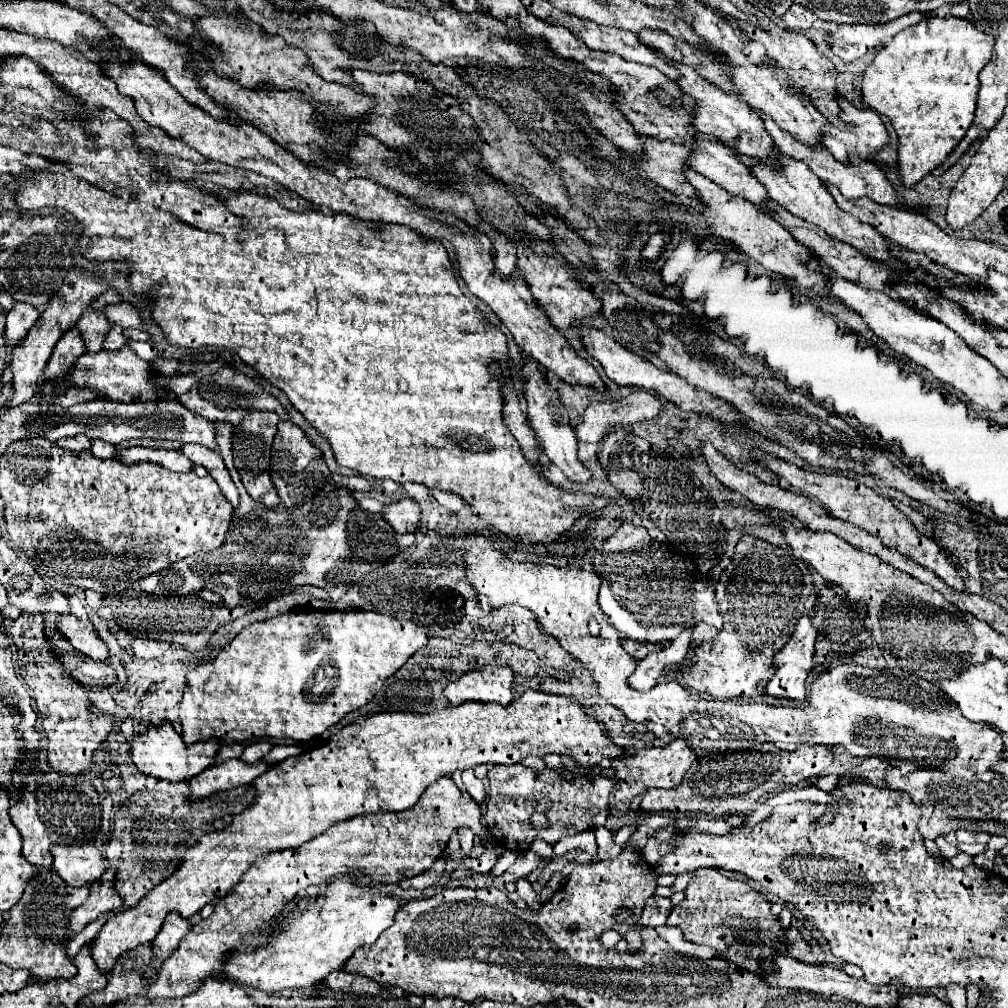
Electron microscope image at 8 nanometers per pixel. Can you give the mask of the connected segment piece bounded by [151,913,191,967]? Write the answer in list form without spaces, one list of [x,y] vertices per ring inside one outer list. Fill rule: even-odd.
[[[179,913],[167,915],[161,931],[157,933],[155,941],[151,943],[151,951],[153,951],[153,957],[155,957],[155,967],[159,967],[173,953],[173,949],[179,945],[181,937],[189,929],[191,929],[191,923],[183,917],[179,917]]]

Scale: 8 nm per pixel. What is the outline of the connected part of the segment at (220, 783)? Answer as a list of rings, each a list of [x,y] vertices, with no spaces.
[[[229,759],[217,767],[209,767],[207,771],[203,771],[201,775],[197,775],[189,781],[189,787],[191,787],[189,801],[197,803],[215,793],[235,789],[243,783],[253,783],[253,779],[257,779],[265,771],[269,771],[269,767],[263,759],[253,765],[243,763],[239,759]]]

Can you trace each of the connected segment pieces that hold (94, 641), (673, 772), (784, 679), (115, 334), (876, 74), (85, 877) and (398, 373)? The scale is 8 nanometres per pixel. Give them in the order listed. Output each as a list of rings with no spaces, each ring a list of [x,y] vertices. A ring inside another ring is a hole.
[[[63,614],[57,619],[57,629],[65,639],[71,639],[73,647],[91,657],[93,661],[107,659],[107,645],[97,637],[97,631],[87,617],[76,617],[74,614]]]
[[[671,741],[665,747],[651,747],[651,749],[643,749],[639,755],[631,757],[631,761],[624,758],[612,760],[611,768],[615,770],[615,775],[619,779],[619,788],[614,796],[617,802],[629,804],[634,797],[643,795],[647,789],[653,787],[665,787],[665,789],[673,789],[683,781],[683,775],[687,773],[687,769],[693,765],[693,761],[697,759],[697,755],[687,747],[685,741]]]
[[[803,615],[787,645],[775,655],[775,675],[765,685],[765,695],[797,703],[805,701],[805,679],[811,671],[815,641],[817,631],[811,627],[809,615]]]
[[[111,327],[111,331],[107,333],[105,341],[103,341],[103,349],[105,351],[115,351],[125,347],[125,335],[123,335],[123,327]]]
[[[933,17],[897,33],[891,43],[883,47],[873,59],[873,63],[865,69],[861,87],[863,103],[885,115],[893,123],[899,139],[899,177],[905,187],[913,187],[935,167],[939,167],[957,147],[957,143],[965,137],[975,113],[975,97],[979,91],[977,75],[991,61],[991,49],[993,37],[987,37],[987,33],[975,29],[971,21],[957,17]]]
[[[91,843],[85,845],[51,845],[53,869],[71,887],[101,883],[105,863],[99,849]]]
[[[47,169],[17,173],[17,175],[13,175],[13,181],[17,183],[17,187],[15,187],[15,201],[17,201],[19,209],[23,209],[23,211],[35,211],[35,209],[49,207],[49,205],[51,205],[51,207],[63,207],[63,209],[71,211],[79,223],[83,223],[83,233],[81,233],[77,245],[79,245],[79,249],[83,249],[81,255],[83,255],[85,259],[89,259],[89,261],[93,261],[93,263],[123,261],[123,263],[129,263],[129,265],[131,265],[129,283],[131,283],[131,287],[133,287],[133,293],[139,295],[139,297],[151,297],[151,299],[153,299],[153,309],[151,309],[153,321],[161,327],[161,331],[163,331],[163,335],[165,335],[165,341],[167,341],[169,345],[173,345],[173,347],[189,347],[189,349],[199,349],[199,347],[205,347],[205,345],[217,345],[217,347],[229,347],[229,349],[233,349],[233,351],[241,357],[243,363],[251,365],[267,383],[271,383],[273,387],[281,389],[281,391],[287,395],[287,399],[291,401],[291,405],[309,421],[309,425],[311,425],[313,429],[317,429],[317,433],[329,441],[329,445],[331,445],[331,449],[333,449],[333,455],[335,455],[335,461],[337,461],[341,467],[347,467],[347,469],[351,469],[351,471],[355,471],[355,473],[359,473],[359,475],[363,475],[363,477],[369,475],[369,477],[375,477],[375,479],[391,479],[391,481],[395,481],[395,483],[407,483],[407,481],[411,481],[411,483],[421,483],[421,485],[425,485],[425,487],[429,487],[429,489],[441,489],[441,491],[455,493],[455,495],[459,495],[465,503],[469,503],[471,507],[475,507],[477,515],[483,517],[485,523],[491,525],[497,533],[501,533],[501,535],[505,535],[505,537],[509,537],[509,539],[513,539],[513,541],[519,541],[519,543],[523,543],[523,545],[553,541],[559,533],[571,529],[571,525],[573,525],[583,513],[589,513],[591,509],[601,509],[601,507],[609,505],[611,499],[605,499],[605,497],[595,497],[595,495],[585,495],[585,493],[565,493],[565,491],[561,491],[559,487],[547,483],[545,477],[539,473],[539,469],[533,467],[533,465],[523,457],[523,453],[521,453],[521,449],[519,449],[519,445],[517,445],[517,441],[511,437],[511,433],[509,433],[507,427],[503,425],[503,417],[501,417],[501,409],[503,409],[501,385],[505,383],[505,377],[499,377],[499,379],[497,379],[497,377],[493,377],[493,375],[487,371],[489,365],[491,365],[493,361],[507,361],[507,343],[505,343],[507,339],[505,339],[505,335],[501,333],[501,329],[495,327],[495,325],[491,325],[491,323],[487,323],[487,321],[481,317],[481,313],[475,309],[475,305],[461,293],[459,283],[457,283],[457,279],[455,279],[455,275],[453,275],[453,265],[451,265],[451,261],[449,261],[449,257],[447,257],[445,247],[443,247],[439,241],[423,241],[423,237],[419,237],[419,233],[407,229],[407,227],[401,227],[401,225],[379,225],[381,229],[377,229],[373,223],[365,223],[365,221],[359,221],[359,219],[351,219],[351,217],[345,215],[345,213],[315,211],[315,209],[307,209],[307,211],[301,211],[301,213],[293,213],[293,211],[281,207],[281,205],[277,203],[277,199],[267,197],[267,195],[257,195],[257,193],[253,193],[253,191],[237,191],[235,195],[217,195],[217,197],[231,209],[233,215],[237,215],[237,217],[243,219],[239,220],[239,225],[241,225],[240,221],[243,221],[241,227],[245,227],[244,229],[241,228],[241,231],[239,231],[239,237],[233,237],[233,235],[223,237],[223,235],[199,231],[197,227],[183,225],[179,219],[175,219],[173,215],[169,215],[169,213],[165,213],[165,211],[147,209],[145,203],[139,203],[139,201],[121,201],[119,197],[115,197],[115,195],[111,195],[111,193],[105,193],[105,191],[97,189],[97,187],[85,180],[77,181],[76,177],[67,177],[60,173],[47,171]],[[247,229],[254,234],[251,236],[247,235]]]

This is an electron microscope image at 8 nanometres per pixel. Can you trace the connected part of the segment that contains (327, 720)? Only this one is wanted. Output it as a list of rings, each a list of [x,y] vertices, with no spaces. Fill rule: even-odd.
[[[287,611],[273,619],[267,619],[261,623],[251,623],[245,629],[241,629],[241,633],[229,645],[225,645],[213,661],[203,663],[203,665],[195,667],[193,671],[189,671],[187,687],[183,691],[183,701],[179,703],[179,719],[181,719],[181,727],[183,727],[181,737],[183,737],[185,745],[197,743],[197,741],[209,741],[209,739],[219,739],[219,741],[231,739],[233,743],[253,743],[261,737],[275,737],[275,739],[285,737],[285,739],[293,739],[297,743],[315,741],[323,735],[323,731],[327,731],[329,727],[339,723],[347,713],[369,703],[381,689],[383,681],[387,677],[391,677],[397,669],[401,669],[405,665],[405,661],[417,649],[427,645],[427,641],[429,641],[429,637],[427,637],[427,629],[423,625],[415,625],[411,621],[397,621],[389,615],[381,615],[375,611]],[[397,625],[403,625],[401,633],[397,633]]]

